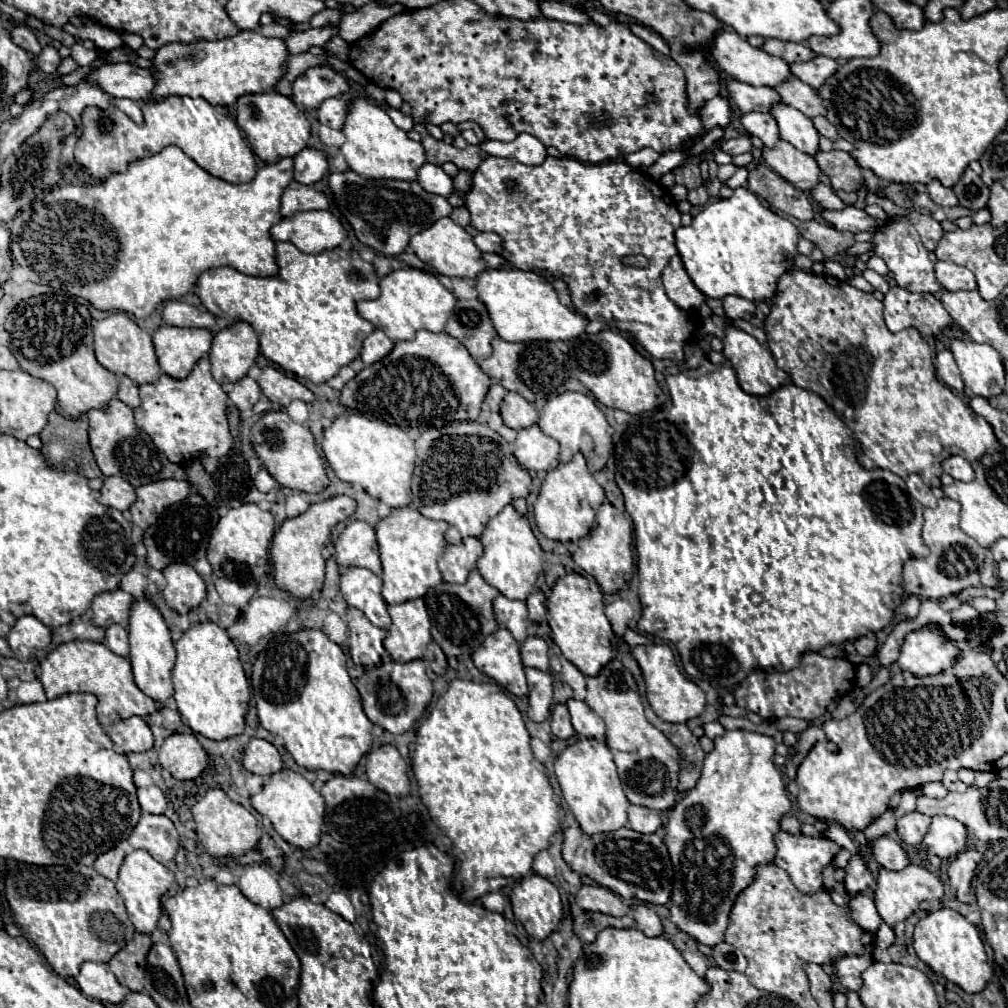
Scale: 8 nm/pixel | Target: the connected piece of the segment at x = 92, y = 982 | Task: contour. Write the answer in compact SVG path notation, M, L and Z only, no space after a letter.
M82 963L76 981L86 997L92 997L102 1003L120 1003L130 993L130 989L116 979L116 975L106 963Z

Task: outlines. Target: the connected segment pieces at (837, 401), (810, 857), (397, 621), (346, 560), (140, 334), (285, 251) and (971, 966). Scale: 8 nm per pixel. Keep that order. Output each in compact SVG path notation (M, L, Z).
M790 269L778 279L770 309L764 331L776 365L788 373L796 387L814 391L836 409L862 447L858 455L862 467L888 469L902 479L910 473L920 473L930 487L938 487L942 475L940 461L944 457L962 455L968 461L976 461L984 453L1002 449L996 437L992 437L992 427L936 379L932 351L920 333L916 329L904 329L900 333L888 331L882 315L884 305L872 293L864 293L830 275Z
M778 831L774 835L774 843L776 843L776 857L774 857L774 865L784 869L792 883L796 885L796 889L804 895L816 895L822 887L822 869L826 865L832 863L834 855L840 851L840 847L826 839L826 837L810 837L810 835L804 835L804 833L798 833L798 835L792 835L792 833L786 833L786 831Z
M424 598L412 599L400 605L388 605L392 625L384 647L394 661L406 663L422 659L426 653L430 637L430 617L426 611Z
M352 521L334 543L334 557L344 567L364 567L382 575L376 531L364 521Z
M114 313L94 323L94 353L104 369L108 369L114 375L126 375L138 385L152 383L162 373L154 355L152 337L146 331L142 331L126 313Z
M288 241L276 243L276 263L280 267L274 277L252 277L244 275L232 267L218 267L204 271L198 277L198 297L202 305L216 317L228 321L246 321L258 333L260 353L280 365L284 371L304 377L312 383L324 383L338 373L340 367L348 365L352 359L360 355L362 341L374 331L374 325L362 319L356 313L356 301L360 299L376 299L380 295L378 277L374 267L366 263L356 251L344 251L340 247L326 249L316 255L302 253Z
M938 909L918 921L914 929L914 949L918 959L924 961L934 973L946 977L966 993L980 993L992 977L978 929L952 909Z

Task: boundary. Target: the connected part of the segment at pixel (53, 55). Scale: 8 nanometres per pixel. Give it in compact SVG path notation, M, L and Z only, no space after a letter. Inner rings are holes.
M48 45L42 49L42 53L38 55L38 67L44 71L44 73L54 73L56 67L60 63L60 53L56 47Z

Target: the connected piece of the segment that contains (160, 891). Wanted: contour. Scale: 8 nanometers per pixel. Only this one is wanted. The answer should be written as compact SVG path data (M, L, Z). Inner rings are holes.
M136 849L136 851L128 853L128 857L124 859L124 863L120 867L120 875L116 879L116 891L122 895L130 921L138 933L150 935L156 929L156 921L162 915L160 897L172 887L172 883L174 883L174 873L168 867L164 867L162 863L154 861L146 851Z

